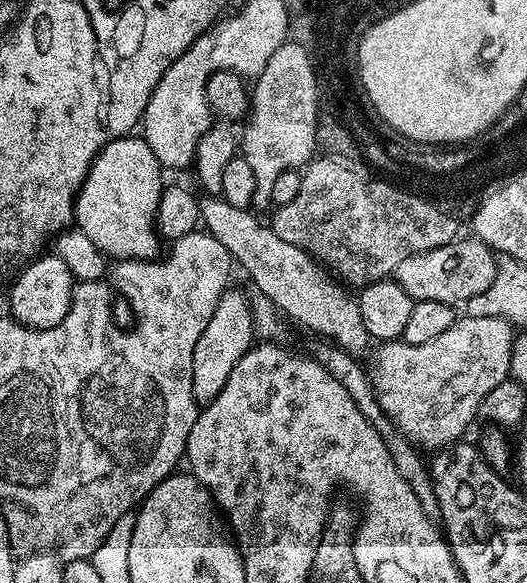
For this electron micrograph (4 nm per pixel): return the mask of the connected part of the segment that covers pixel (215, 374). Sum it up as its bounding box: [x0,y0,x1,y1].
[192,289,255,405]

